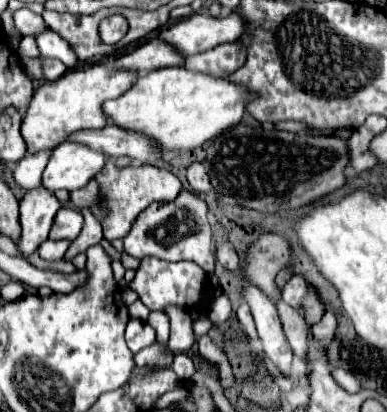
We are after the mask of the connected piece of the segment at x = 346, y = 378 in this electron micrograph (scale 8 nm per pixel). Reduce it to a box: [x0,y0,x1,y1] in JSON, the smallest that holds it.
[333,368,361,392]

